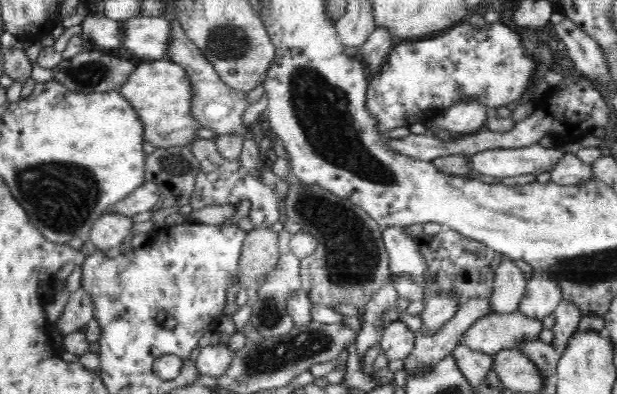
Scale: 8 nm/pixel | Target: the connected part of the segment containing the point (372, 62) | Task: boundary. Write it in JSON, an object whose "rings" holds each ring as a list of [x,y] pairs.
{"rings":[[[376,27],[370,34],[368,41],[362,45],[361,60],[372,71],[372,77],[380,73],[380,67],[387,61],[391,53],[394,37],[385,27]]]}

